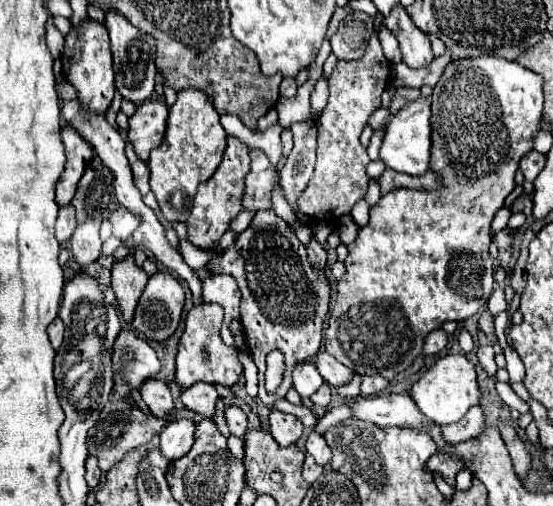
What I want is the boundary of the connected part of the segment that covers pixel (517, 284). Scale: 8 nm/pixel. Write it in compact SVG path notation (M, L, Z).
M528 243L522 244L520 256L513 268L513 274L511 274L511 288L515 290L515 294L521 294L525 284L527 284L527 270L526 263L528 260Z

